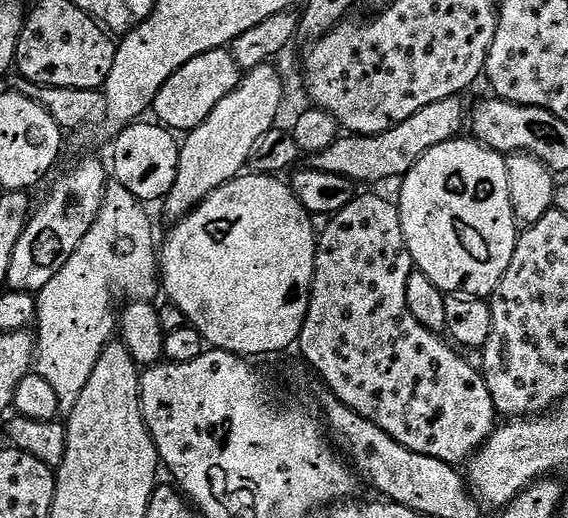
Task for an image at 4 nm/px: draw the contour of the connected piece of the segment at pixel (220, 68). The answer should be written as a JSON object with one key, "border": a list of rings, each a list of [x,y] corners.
{"border":[[[228,48],[207,51],[191,59],[191,63],[179,67],[179,71],[175,71],[175,75],[163,83],[159,95],[153,101],[152,112],[157,113],[156,120],[170,131],[194,129],[208,119],[211,111],[215,111],[215,107],[219,107],[219,103],[223,103],[231,91],[237,89],[242,76],[243,71],[235,63]]]}

